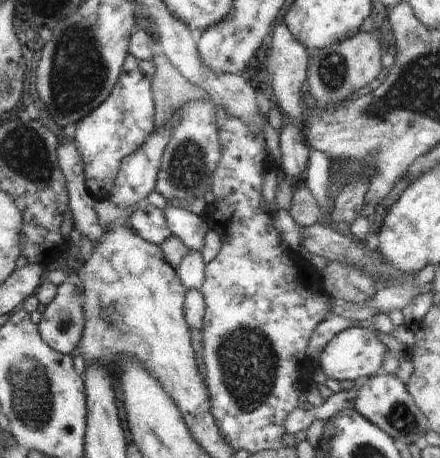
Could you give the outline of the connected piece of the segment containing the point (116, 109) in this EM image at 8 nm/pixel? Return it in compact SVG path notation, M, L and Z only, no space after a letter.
M128 52L118 81L112 88L107 100L75 123L74 147L77 148L77 152L83 159L85 186L95 201L107 200L110 197L110 192L114 187L122 158L135 152L147 140L149 134L155 128L153 126L153 123L155 123L155 107L152 95L152 78L154 72L155 67L152 61L136 59Z

